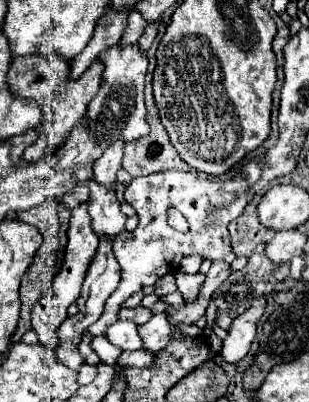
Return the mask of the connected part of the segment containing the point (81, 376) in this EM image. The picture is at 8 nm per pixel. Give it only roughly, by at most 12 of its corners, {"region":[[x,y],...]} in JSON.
{"region":[[83,364],[77,370],[79,386],[89,384],[97,374],[95,366]]}

